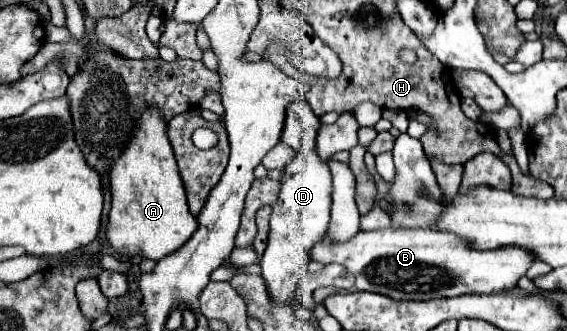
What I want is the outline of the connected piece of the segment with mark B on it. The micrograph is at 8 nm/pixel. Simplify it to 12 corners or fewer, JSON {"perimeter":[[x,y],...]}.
{"perimeter":[[385,228],[319,240],[355,290],[393,300],[503,292],[529,252]]}

